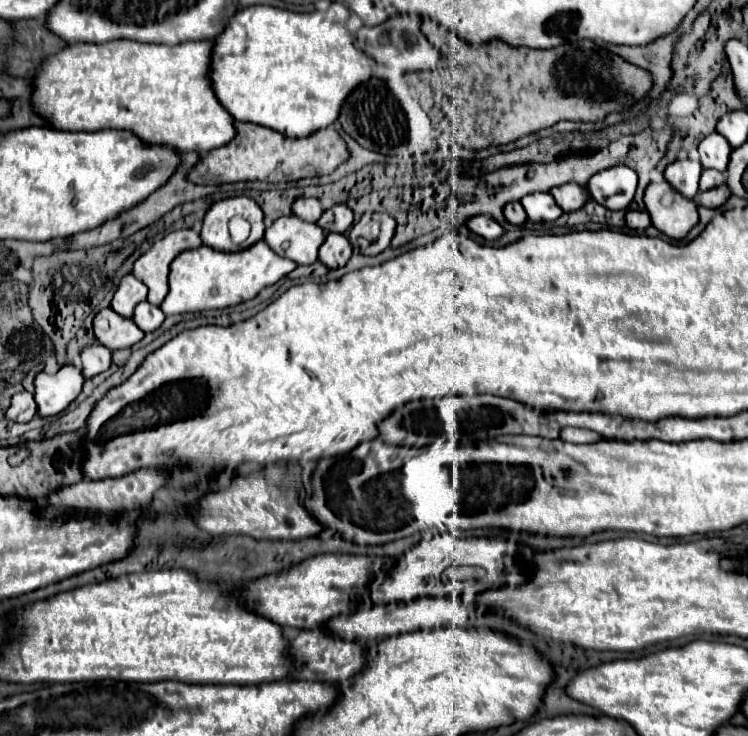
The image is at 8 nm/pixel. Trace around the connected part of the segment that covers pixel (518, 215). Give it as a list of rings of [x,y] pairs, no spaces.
[[[508,203],[504,207],[504,217],[512,223],[512,225],[522,225],[526,221],[526,213],[522,209],[520,203]]]

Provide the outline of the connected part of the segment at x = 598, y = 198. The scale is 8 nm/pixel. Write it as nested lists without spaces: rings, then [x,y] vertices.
[[[614,165],[596,173],[586,189],[592,199],[608,209],[626,209],[636,193],[638,175],[626,165]]]

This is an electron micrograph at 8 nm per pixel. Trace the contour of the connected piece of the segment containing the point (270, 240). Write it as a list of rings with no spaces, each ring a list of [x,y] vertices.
[[[296,215],[276,219],[264,233],[264,241],[272,251],[298,265],[312,265],[318,259],[318,247],[324,237],[326,233],[316,223],[300,221]]]

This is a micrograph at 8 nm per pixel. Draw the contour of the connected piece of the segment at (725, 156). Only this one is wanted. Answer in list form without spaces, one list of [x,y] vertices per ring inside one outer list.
[[[712,133],[712,135],[704,137],[698,149],[700,149],[700,159],[702,159],[704,169],[726,171],[732,147],[720,133]]]

